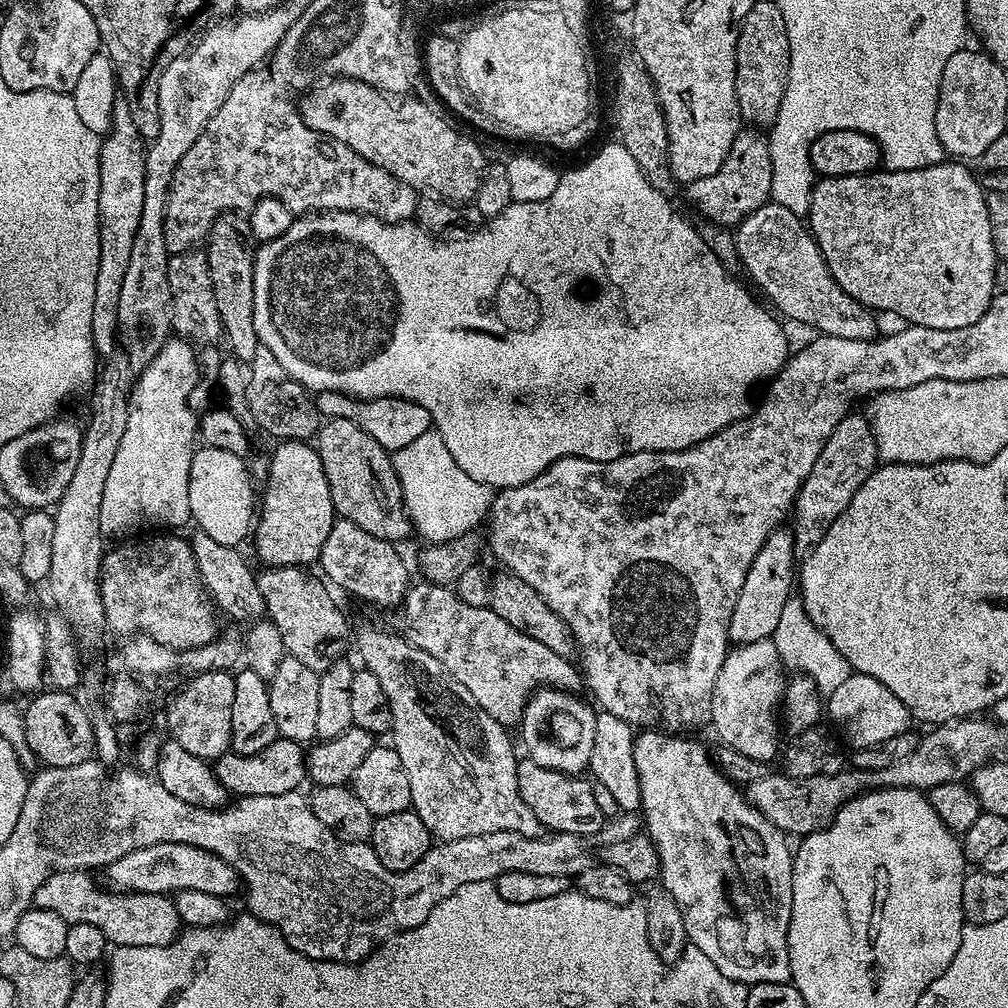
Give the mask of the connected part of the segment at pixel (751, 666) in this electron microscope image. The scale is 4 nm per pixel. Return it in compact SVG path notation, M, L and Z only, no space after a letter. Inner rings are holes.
M771 638L758 640L749 644L737 644L724 657L722 670L718 670L718 678L714 682L714 694L712 695L712 719L711 727L716 727L720 735L719 743L725 748L738 750L738 754L746 754L749 758L771 762L781 751L780 732L782 724L778 719L778 713L782 708L784 689L786 687L786 669L780 661L778 650Z

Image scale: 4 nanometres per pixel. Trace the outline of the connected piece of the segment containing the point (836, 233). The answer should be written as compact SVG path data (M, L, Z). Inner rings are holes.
M945 162L918 170L898 170L897 172L873 170L865 172L862 176L826 176L817 179L809 195L806 223L816 239L816 244L820 247L824 265L830 270L834 282L838 282L840 289L850 294L850 298L854 298L859 304L865 304L877 313L893 312L894 315L901 316L909 325L917 324L934 330L958 330L962 326L970 326L970 322L978 322L978 318L986 314L992 297L997 291L997 256L987 208L988 197L977 173L973 169L971 172L968 168L971 167L964 162Z

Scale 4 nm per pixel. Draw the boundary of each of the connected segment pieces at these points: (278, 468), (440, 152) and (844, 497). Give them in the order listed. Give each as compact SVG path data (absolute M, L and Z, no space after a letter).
M286 440L275 446L264 500L262 496L254 524L256 552L268 566L312 566L308 564L319 561L322 546L338 519L330 498L330 482L326 482L322 458L311 443Z
M328 78L309 96L299 97L300 117L310 126L310 130L337 144L350 146L354 154L366 158L372 167L380 168L386 174L406 182L417 194L427 194L445 202L460 206L463 200L475 201L476 191L484 177L486 159L484 152L468 136L451 128L434 109L420 100L393 98L381 88L370 86L361 80Z
M855 414L844 416L842 422L838 422L834 434L830 434L826 446L822 446L822 454L818 454L814 470L810 470L802 482L796 502L792 505L790 527L797 553L807 554L812 551L826 530L830 530L832 523L846 510L846 506L850 506L850 498L854 498L858 486L862 486L862 482L866 482L866 478L877 467L876 439L869 417Z

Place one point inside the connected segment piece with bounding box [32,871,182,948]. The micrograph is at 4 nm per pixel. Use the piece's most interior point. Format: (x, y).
(126, 918)

